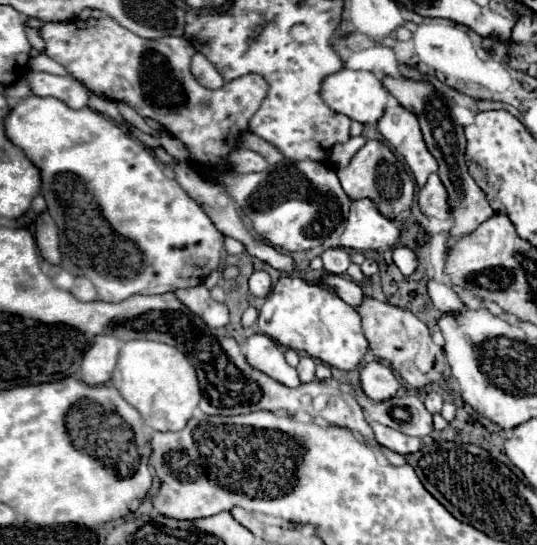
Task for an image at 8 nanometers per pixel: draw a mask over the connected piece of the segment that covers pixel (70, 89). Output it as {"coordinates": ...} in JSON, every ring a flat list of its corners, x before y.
{"coordinates":[[28,72,26,78,36,96,54,96,70,108,82,108,88,104,86,90,74,78,54,76,46,72]]}

